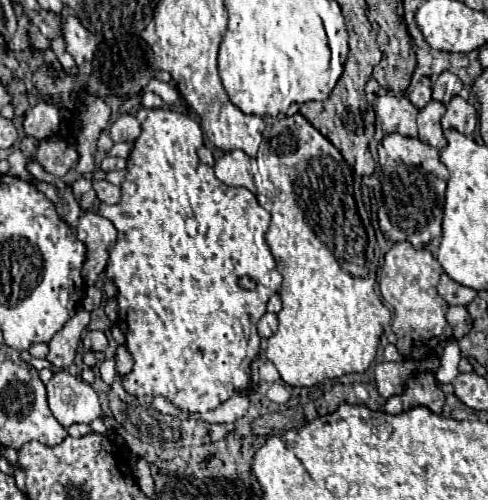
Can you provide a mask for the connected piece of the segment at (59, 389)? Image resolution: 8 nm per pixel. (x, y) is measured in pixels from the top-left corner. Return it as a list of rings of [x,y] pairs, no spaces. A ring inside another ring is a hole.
[[[68,371],[54,373],[54,377],[46,383],[46,389],[48,405],[64,427],[74,423],[92,423],[94,419],[102,419],[110,429],[120,427],[114,419],[102,415],[96,391]]]

